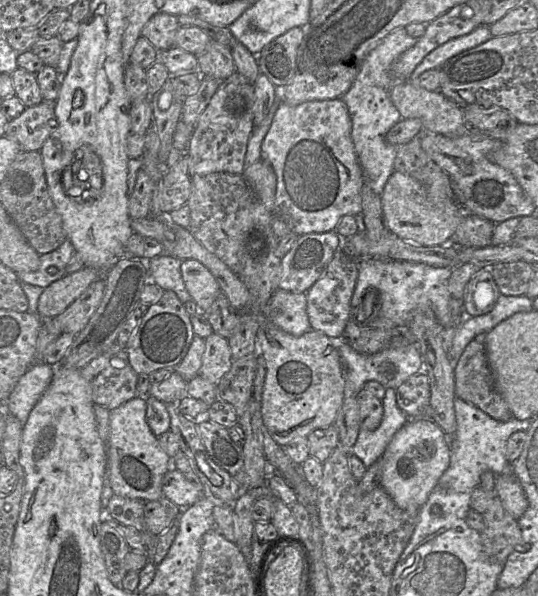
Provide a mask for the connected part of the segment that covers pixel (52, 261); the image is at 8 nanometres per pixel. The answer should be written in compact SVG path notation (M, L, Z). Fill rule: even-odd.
M66 240L54 251L40 254L38 270L17 273L17 276L22 282L46 288L66 275L66 265L74 253L72 243Z

